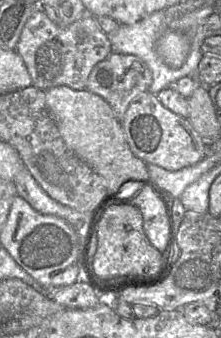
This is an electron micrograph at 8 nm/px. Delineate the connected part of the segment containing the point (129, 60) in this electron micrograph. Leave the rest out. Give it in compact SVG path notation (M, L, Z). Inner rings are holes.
M111 53L91 71L86 89L102 97L121 121L130 102L138 95L149 91L152 73L146 63L135 55Z

